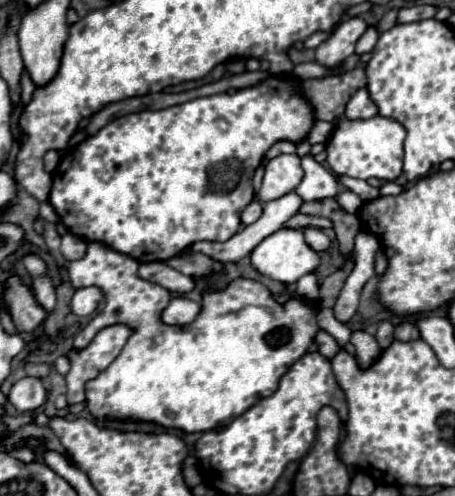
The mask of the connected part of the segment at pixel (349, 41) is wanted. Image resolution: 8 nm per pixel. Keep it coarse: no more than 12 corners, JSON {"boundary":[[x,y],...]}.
{"boundary":[[361,18],[343,20],[317,48],[317,64],[339,66],[367,30]]}

